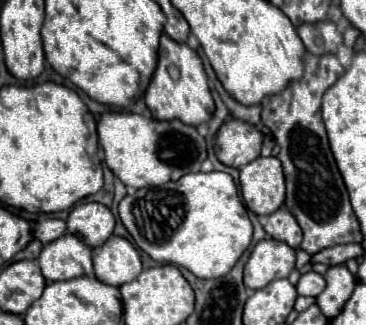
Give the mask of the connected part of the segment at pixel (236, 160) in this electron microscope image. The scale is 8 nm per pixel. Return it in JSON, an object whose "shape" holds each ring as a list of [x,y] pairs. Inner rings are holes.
{"shape":[[[228,119],[216,133],[214,151],[220,163],[240,169],[260,155],[262,139],[264,135],[258,127],[238,119]]]}

